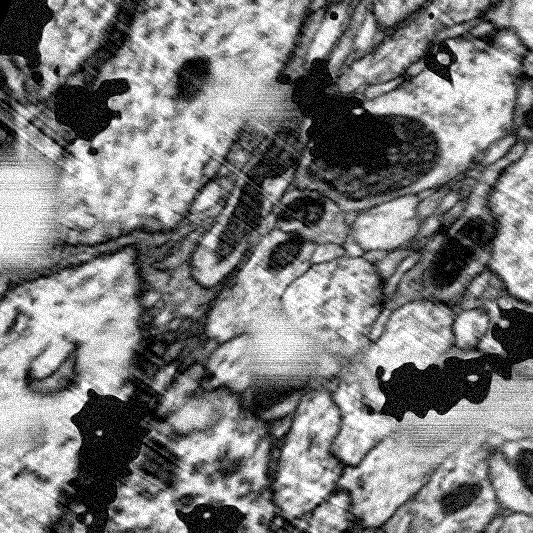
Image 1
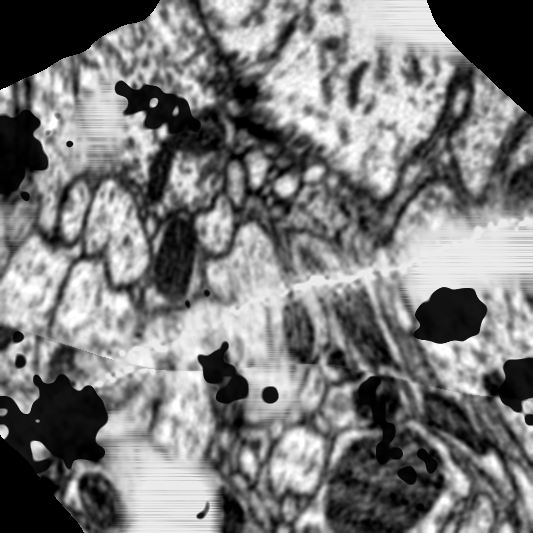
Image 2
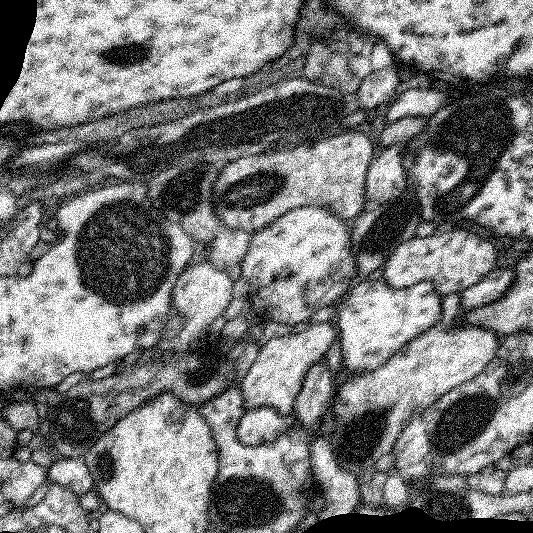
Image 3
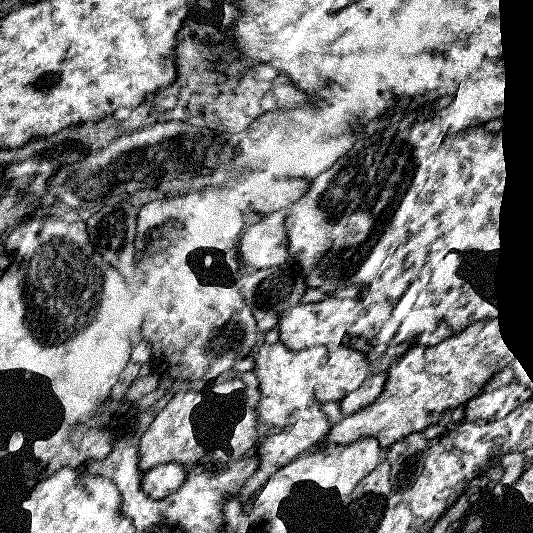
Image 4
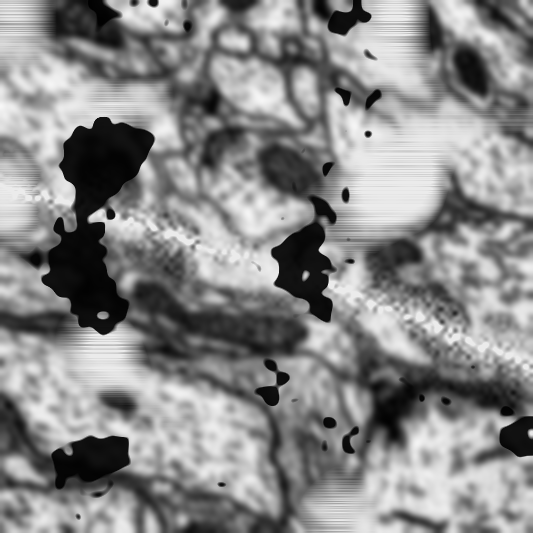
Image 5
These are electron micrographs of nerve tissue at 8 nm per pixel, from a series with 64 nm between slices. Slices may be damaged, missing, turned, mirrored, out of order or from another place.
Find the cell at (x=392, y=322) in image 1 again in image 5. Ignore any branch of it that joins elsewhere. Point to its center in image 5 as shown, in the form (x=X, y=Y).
(x=252, y=85)

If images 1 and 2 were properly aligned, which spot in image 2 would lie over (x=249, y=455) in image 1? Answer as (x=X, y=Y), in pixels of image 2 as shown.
(x=159, y=183)

